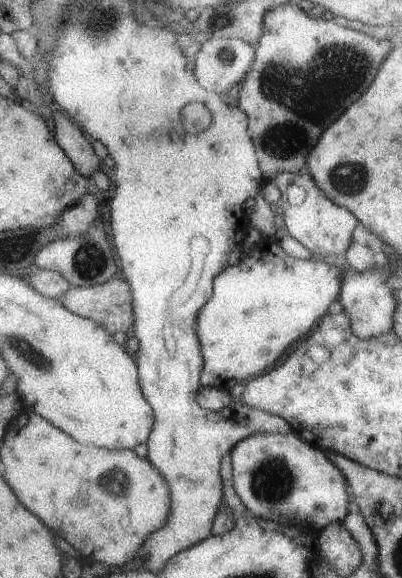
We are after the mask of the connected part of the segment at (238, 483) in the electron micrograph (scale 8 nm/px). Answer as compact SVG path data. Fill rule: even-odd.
M296 432L260 433L237 444L231 452L233 486L237 496L250 514L284 524L300 525L320 532L328 524L343 522L354 500L344 473L327 457L323 449L301 439Z

